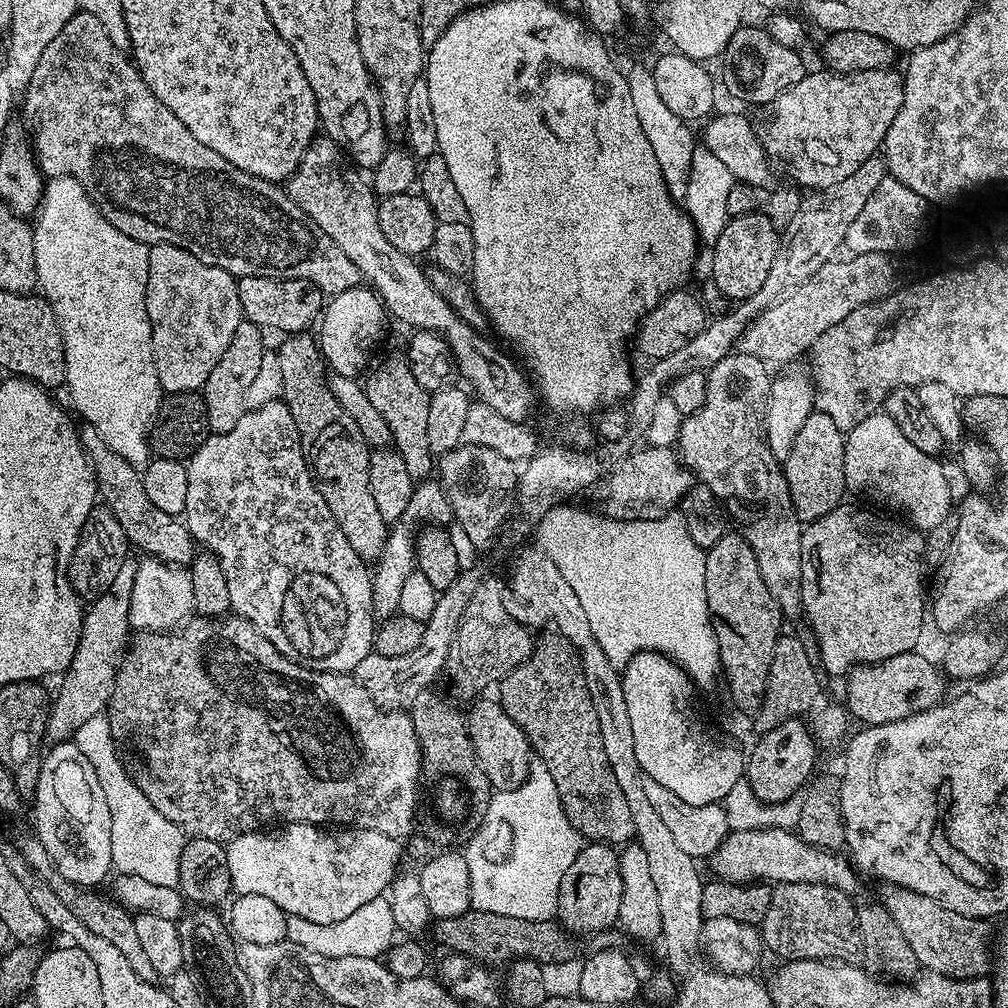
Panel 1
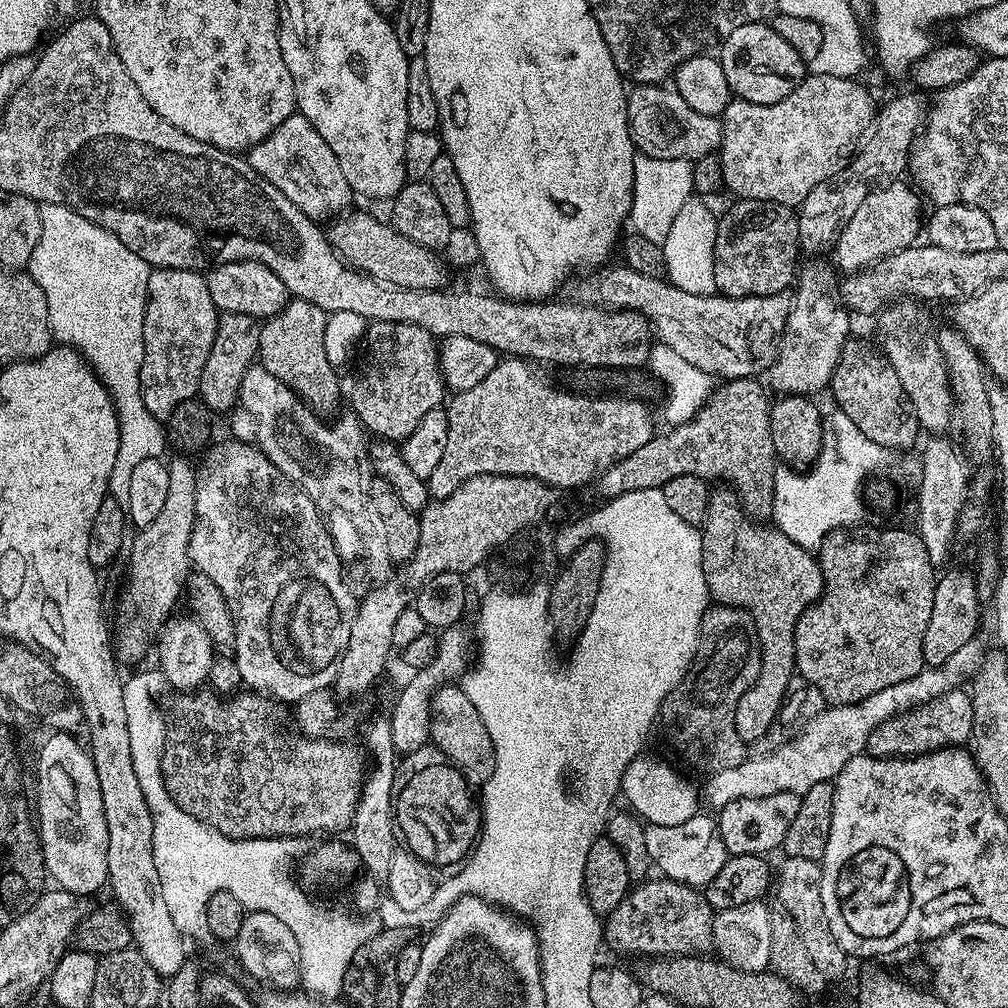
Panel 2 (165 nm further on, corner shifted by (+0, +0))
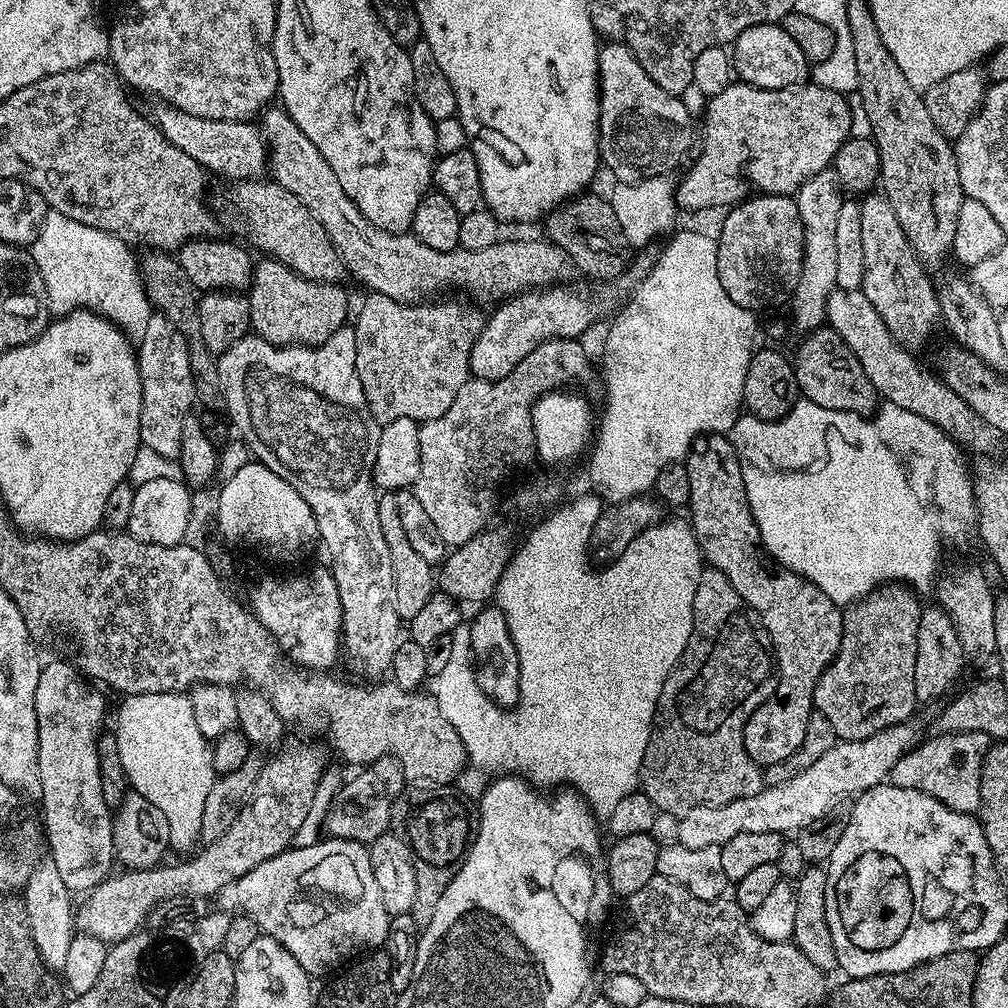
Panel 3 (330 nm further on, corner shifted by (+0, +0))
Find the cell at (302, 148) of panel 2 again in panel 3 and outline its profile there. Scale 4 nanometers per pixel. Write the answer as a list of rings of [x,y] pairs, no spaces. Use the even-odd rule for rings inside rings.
[[[163,102],[155,105],[150,119],[156,128],[178,150],[190,154],[209,173],[225,176],[225,181],[254,180],[265,175],[268,168],[268,146],[265,137],[255,123],[242,120],[215,120],[198,118],[198,114],[186,114]]]

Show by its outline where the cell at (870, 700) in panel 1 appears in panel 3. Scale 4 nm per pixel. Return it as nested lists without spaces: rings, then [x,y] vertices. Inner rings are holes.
[[[945,732],[933,737],[933,740],[923,739],[894,762],[890,783],[930,794],[955,812],[979,813],[982,766],[990,738],[981,732]]]

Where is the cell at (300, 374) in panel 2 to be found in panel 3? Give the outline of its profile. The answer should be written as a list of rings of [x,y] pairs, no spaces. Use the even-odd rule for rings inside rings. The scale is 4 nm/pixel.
[[[264,258],[253,267],[252,269],[252,283],[248,285],[246,289],[246,295],[248,298],[248,309],[250,310],[250,328],[255,335],[260,336],[266,342],[271,344],[279,344],[281,346],[311,346],[314,344],[321,344],[326,342],[326,338],[330,338],[330,334],[334,334],[342,327],[345,327],[350,320],[350,312],[348,316],[348,292],[336,282],[325,282],[323,280],[308,280],[305,276],[299,276],[299,274],[292,268],[287,268],[286,265],[280,260],[274,260],[271,258]]]

